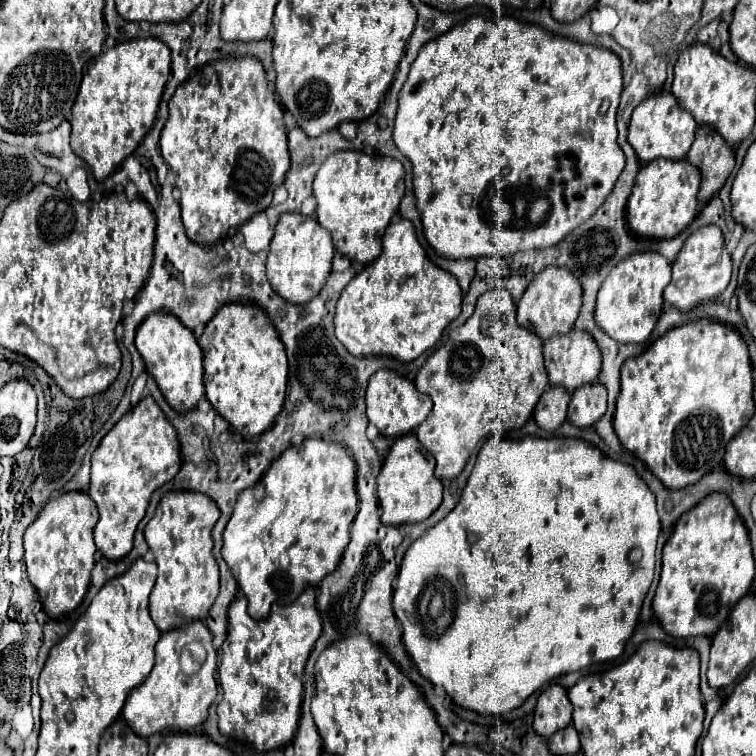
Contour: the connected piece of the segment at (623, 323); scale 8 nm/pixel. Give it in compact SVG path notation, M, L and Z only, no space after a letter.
M639 252L639 254L627 256L627 260L621 260L621 262L613 268L613 272L609 272L607 280L603 282L603 286L601 286L601 290L599 290L599 296L597 296L597 308L595 308L595 322L597 322L597 324L599 324L613 340L619 340L619 342L623 342L623 344L639 344L639 342L645 342L645 340L649 338L651 330L655 328L655 322L657 322L657 312L655 312L653 308L659 308L659 314L661 314L661 308L663 308L663 290L665 290L665 286L669 284L669 280L671 280L671 264L669 264L659 252Z

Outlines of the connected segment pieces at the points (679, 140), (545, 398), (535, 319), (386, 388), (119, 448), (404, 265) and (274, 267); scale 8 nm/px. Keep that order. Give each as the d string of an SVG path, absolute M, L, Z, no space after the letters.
M657 94L657 96L649 96L633 110L627 140L633 146L639 160L643 160L643 162L651 162L655 158L681 160L687 156L687 152L695 140L695 130L697 130L697 122L677 102L677 98L673 94Z
M549 386L549 390L543 392L543 396L539 398L533 418L535 422L543 428L543 430L557 430L565 418L567 418L567 406L569 406L571 394L565 388L557 388L557 386Z
M543 268L539 274L535 274L523 298L519 300L517 320L523 328L531 330L543 340L555 334L567 334L577 320L581 308L581 294L581 284L579 280L575 280L575 276L571 276L571 272L567 272L565 268Z
M379 370L379 372L375 372L375 376L371 376L365 402L367 402L367 418L369 418L369 422L383 436L393 436L393 438L415 430L427 418L427 414L433 408L431 400L427 396L419 394L415 390L415 386L409 380L401 378L395 370Z
M151 396L131 408L99 442L91 456L89 496L97 504L99 522L95 526L95 546L109 560L119 560L133 548L133 532L143 520L151 494L169 482L181 466L179 440Z
M393 220L383 236L383 252L341 292L335 336L353 356L387 354L411 362L431 348L461 312L461 288L449 272L437 268L417 242L409 220Z
M281 214L267 256L267 278L273 290L285 300L311 300L325 286L331 272L333 254L335 248L331 234L321 228L317 218L303 214Z

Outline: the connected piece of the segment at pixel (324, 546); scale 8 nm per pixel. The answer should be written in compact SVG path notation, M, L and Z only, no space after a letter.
M309 438L309 440L303 440L301 446L291 446L287 448L273 464L271 468L267 470L262 479L253 487L243 490L239 494L239 500L233 508L233 516L223 532L223 558L231 570L231 574L237 578L241 590L245 592L247 600L249 600L249 612L251 612L251 618L255 620L263 620L263 616L267 616L267 612L271 610L273 604L291 604L297 600L299 592L303 592L307 588L307 584L319 584L327 574L331 574L339 560L341 560L341 554L343 550L347 548L349 544L349 524L353 522L353 518L357 516L357 492L355 492L355 472L357 472L357 464L355 460L349 456L349 452L337 444L337 442L329 442L329 440L323 440L323 438Z

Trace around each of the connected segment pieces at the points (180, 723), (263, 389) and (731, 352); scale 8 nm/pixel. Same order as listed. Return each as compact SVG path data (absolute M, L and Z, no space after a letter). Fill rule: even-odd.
M193 620L179 628L173 628L171 632L161 634L159 644L155 646L155 666L151 674L145 678L145 682L139 684L125 700L123 718L127 720L127 724L135 734L145 738L163 730L183 730L183 732L193 730L195 726L205 722L207 710L217 696L215 668L217 668L217 652L213 648L213 636L203 622ZM191 642L201 642L205 646L207 660L197 674L187 676L181 672L179 654L183 646Z
M225 304L205 326L199 346L203 350L205 396L211 406L241 436L259 436L281 412L287 394L287 356L275 326L257 304Z
M697 318L671 328L643 354L623 364L613 424L619 442L637 454L665 488L681 490L701 480L715 464L719 464L719 444L723 456L729 440L743 430L743 424L751 420L753 412L753 368L747 344L735 328L711 318Z

